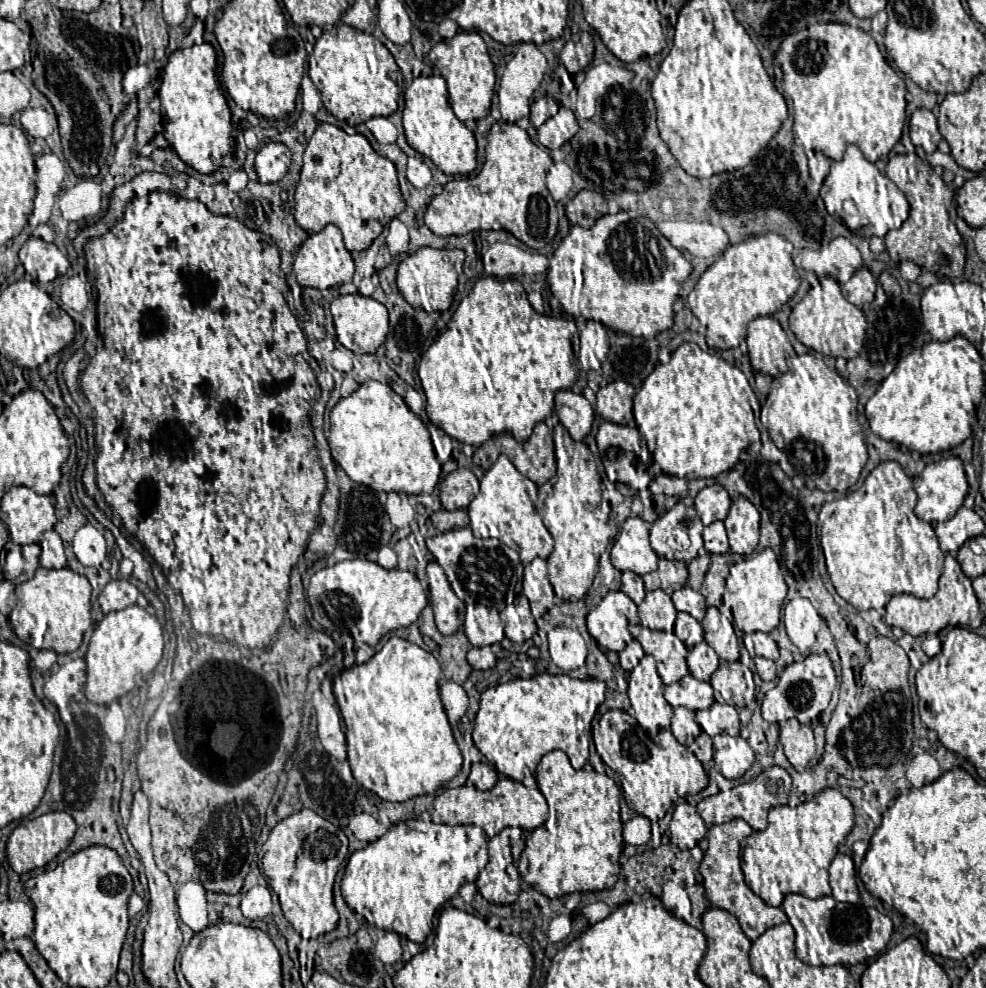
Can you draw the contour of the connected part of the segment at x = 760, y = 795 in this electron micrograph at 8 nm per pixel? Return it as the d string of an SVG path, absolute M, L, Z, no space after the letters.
M772 766L770 770L762 772L758 778L754 778L754 780L750 780L746 784L740 784L740 786L736 786L732 790L718 792L714 796L708 796L708 798L700 800L696 808L698 808L698 814L702 816L702 820L706 822L706 826L724 824L724 822L730 822L734 818L742 818L752 826L752 830L764 830L768 826L766 816L768 816L770 808L788 802L790 786L792 786L790 774L780 766Z

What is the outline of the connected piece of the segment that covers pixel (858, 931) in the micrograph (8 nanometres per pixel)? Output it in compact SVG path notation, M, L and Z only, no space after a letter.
M788 894L782 902L782 910L796 932L796 956L812 966L858 964L884 952L892 936L892 920L888 916L862 904L838 902L832 896L810 900L802 894Z

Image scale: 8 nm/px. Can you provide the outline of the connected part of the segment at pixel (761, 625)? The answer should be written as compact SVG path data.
M764 548L752 558L746 558L742 562L736 562L730 568L730 574L726 578L724 604L728 604L734 614L736 626L744 632L770 632L780 622L780 610L786 598L786 582L780 572L776 554L772 548Z

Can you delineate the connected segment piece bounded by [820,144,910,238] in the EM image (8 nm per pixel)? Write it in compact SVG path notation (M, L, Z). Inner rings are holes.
M850 144L846 148L846 154L842 160L832 162L830 174L826 176L820 196L826 204L826 210L834 216L840 216L852 232L862 234L864 238L870 236L880 236L884 238L884 234L890 229L899 228L909 216L910 206L904 194L898 187L886 176L884 176L870 160L864 158L864 154L860 152L860 148L856 144ZM850 200L856 206L856 222L850 222L848 214L844 212L842 204Z

